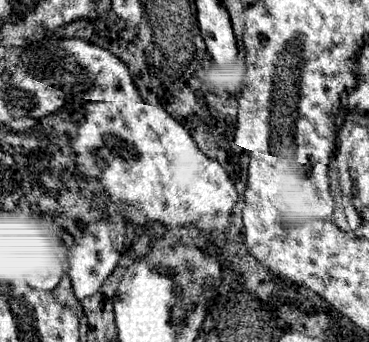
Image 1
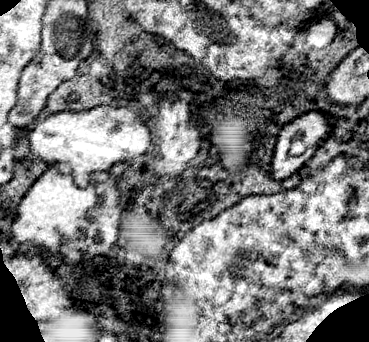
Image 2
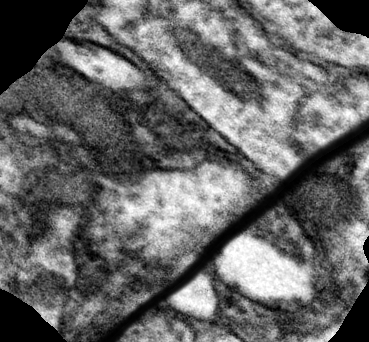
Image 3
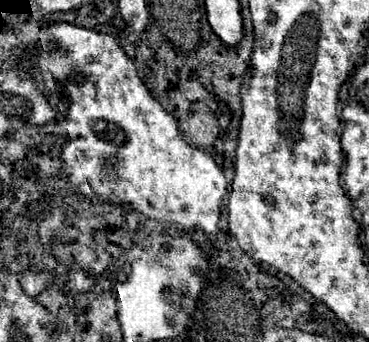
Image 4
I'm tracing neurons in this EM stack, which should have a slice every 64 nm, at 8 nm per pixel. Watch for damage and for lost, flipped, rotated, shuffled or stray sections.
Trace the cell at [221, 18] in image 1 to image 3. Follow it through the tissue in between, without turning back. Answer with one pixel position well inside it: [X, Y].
[97, 62]

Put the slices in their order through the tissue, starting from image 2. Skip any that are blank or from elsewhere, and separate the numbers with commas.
2, 3, 1, 4

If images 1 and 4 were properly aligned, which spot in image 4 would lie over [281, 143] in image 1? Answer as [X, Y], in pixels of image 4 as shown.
[288, 132]

